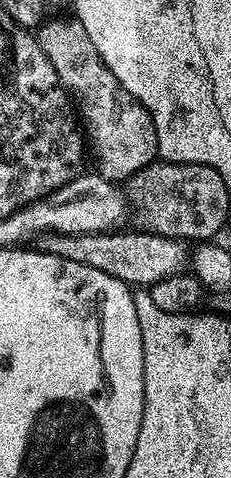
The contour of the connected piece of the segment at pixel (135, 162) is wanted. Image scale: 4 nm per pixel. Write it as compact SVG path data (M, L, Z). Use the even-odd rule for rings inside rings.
M54 17L45 20L36 28L37 44L47 53L51 69L59 77L65 88L86 140L93 142L91 159L97 162L96 174L102 175L110 183L124 184L132 175L142 171L157 155L157 138L154 135L153 119L145 112L145 107L132 99L97 56L95 45L87 37L83 25L76 17Z

